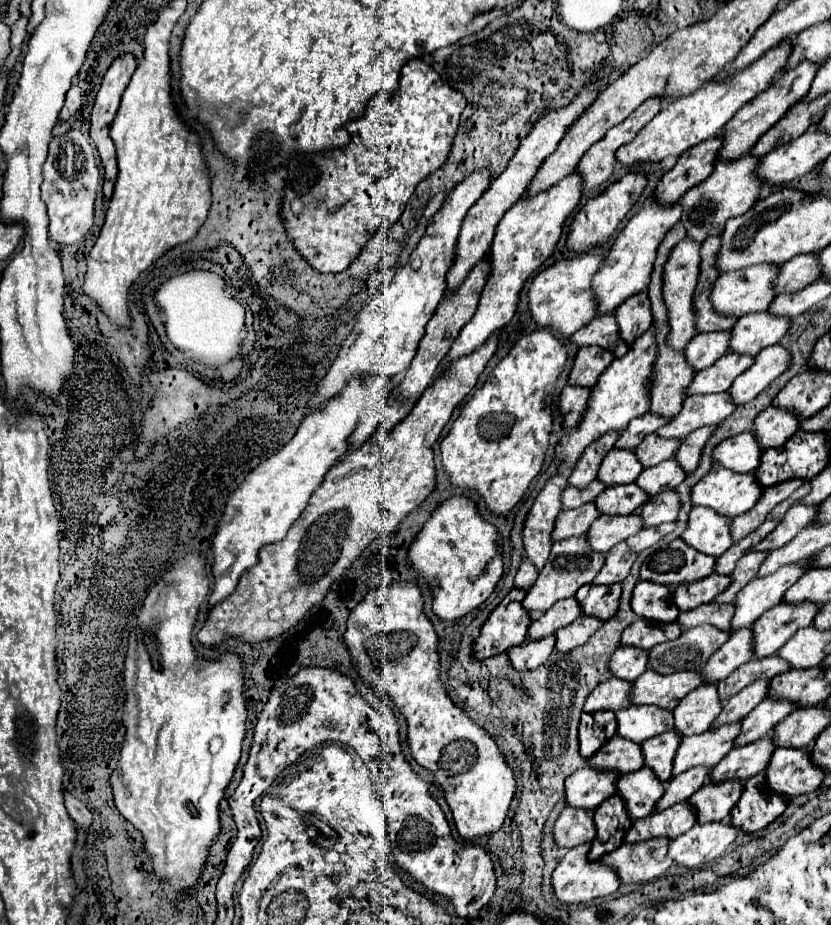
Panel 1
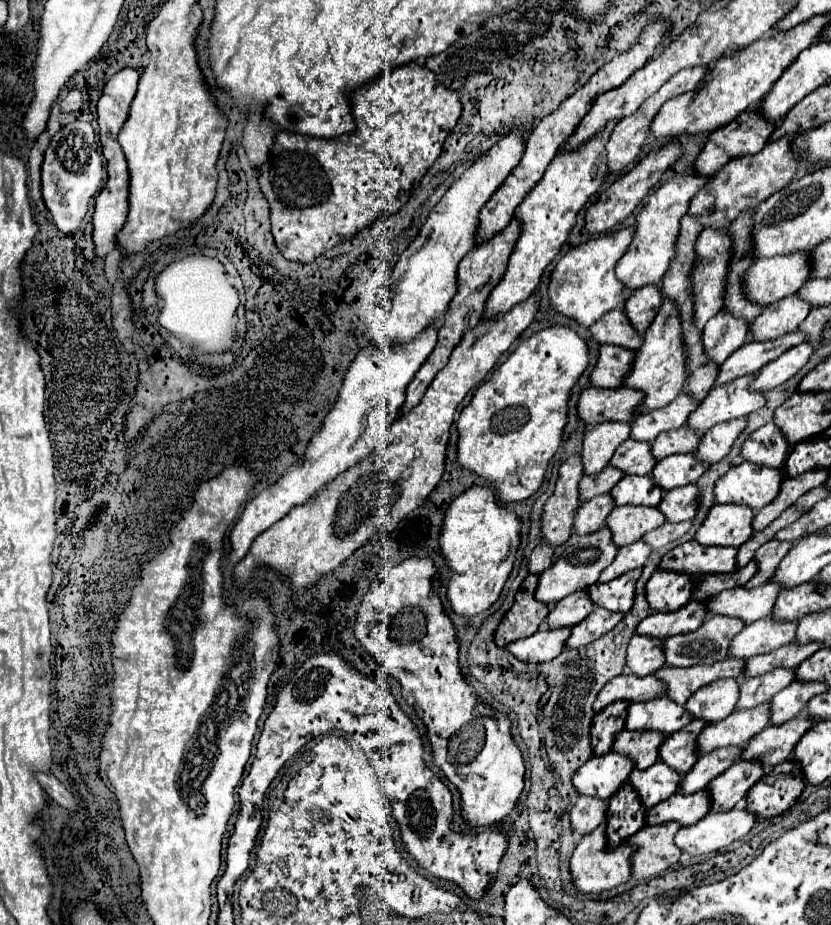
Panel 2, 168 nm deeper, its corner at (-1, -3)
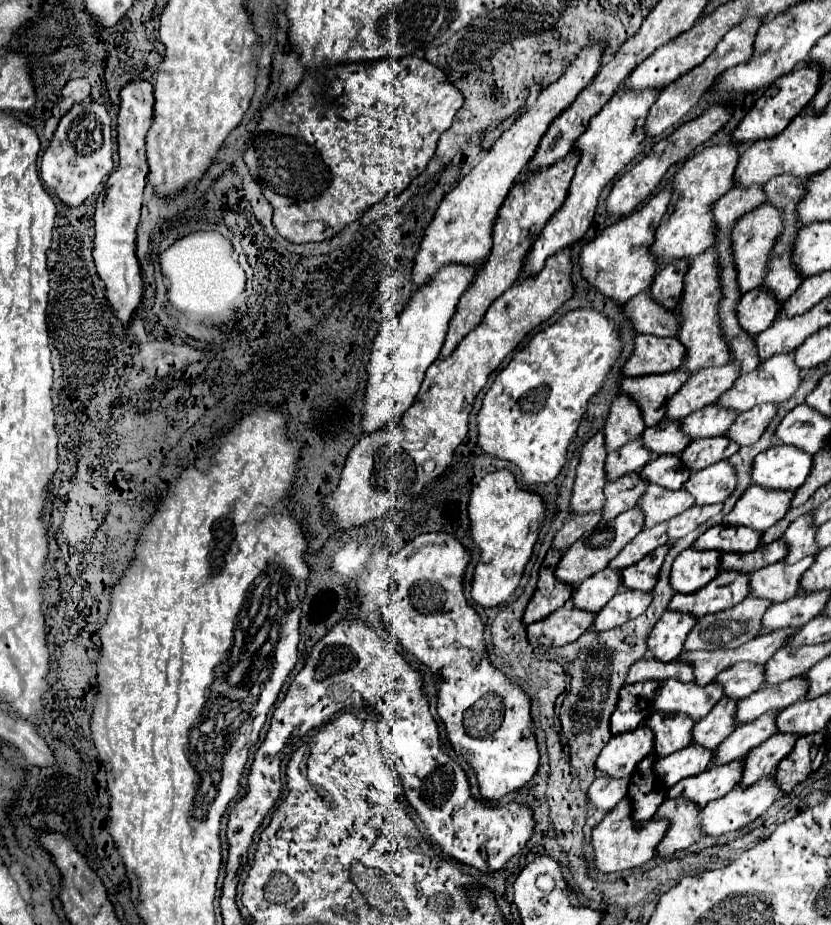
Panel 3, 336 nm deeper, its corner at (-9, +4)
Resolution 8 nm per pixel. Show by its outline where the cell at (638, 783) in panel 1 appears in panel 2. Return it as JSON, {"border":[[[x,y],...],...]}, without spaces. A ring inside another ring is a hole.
{"border":[[[656,761],[652,767],[640,771],[632,769],[628,783],[638,791],[640,801],[646,809],[656,807],[660,801],[666,801],[670,795],[676,793],[682,777],[676,777],[664,763]]]}

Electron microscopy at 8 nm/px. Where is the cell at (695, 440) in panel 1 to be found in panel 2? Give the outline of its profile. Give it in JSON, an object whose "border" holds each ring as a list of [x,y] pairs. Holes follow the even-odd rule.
{"border":[[[732,419],[728,423],[720,423],[708,429],[700,437],[700,445],[694,451],[696,461],[708,463],[708,465],[720,461],[730,451],[734,439],[738,437],[738,433],[742,433],[744,425],[746,425],[746,419]]]}

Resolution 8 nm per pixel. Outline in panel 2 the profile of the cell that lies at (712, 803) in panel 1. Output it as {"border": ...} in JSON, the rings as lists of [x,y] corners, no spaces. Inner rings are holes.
{"border":[[[736,761],[730,769],[708,783],[708,795],[712,801],[710,811],[722,813],[734,809],[736,803],[746,797],[750,787],[760,781],[762,775],[764,769],[760,769],[760,765],[754,761]]]}

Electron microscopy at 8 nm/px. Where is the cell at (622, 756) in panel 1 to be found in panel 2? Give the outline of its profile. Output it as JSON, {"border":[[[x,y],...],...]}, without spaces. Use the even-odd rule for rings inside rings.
{"border":[[[618,733],[612,751],[634,761],[636,769],[648,769],[658,761],[658,747],[664,741],[662,733]]]}

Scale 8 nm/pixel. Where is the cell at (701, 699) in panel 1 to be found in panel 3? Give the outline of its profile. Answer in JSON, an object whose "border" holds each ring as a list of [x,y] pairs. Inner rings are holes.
{"border":[[[738,662],[728,670],[720,672],[714,682],[720,682],[724,686],[726,696],[740,700],[744,696],[750,696],[764,684],[764,666]]]}

